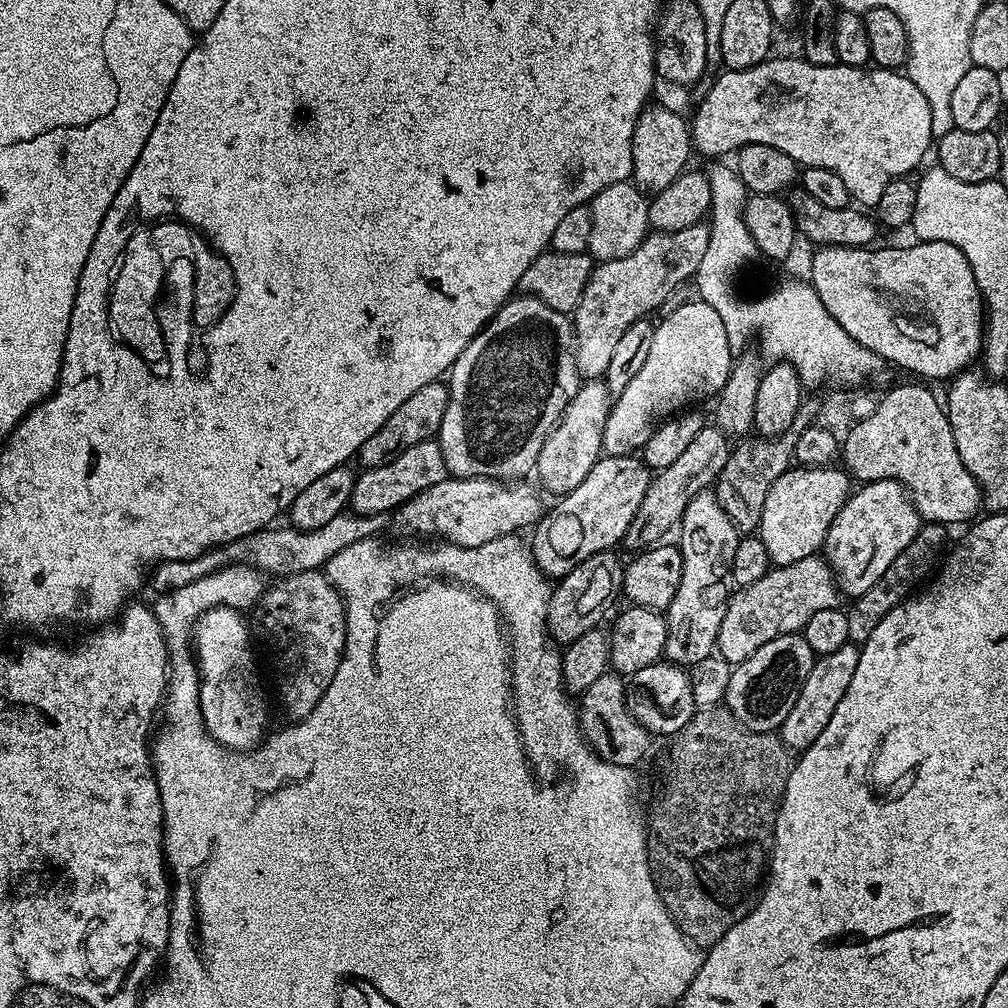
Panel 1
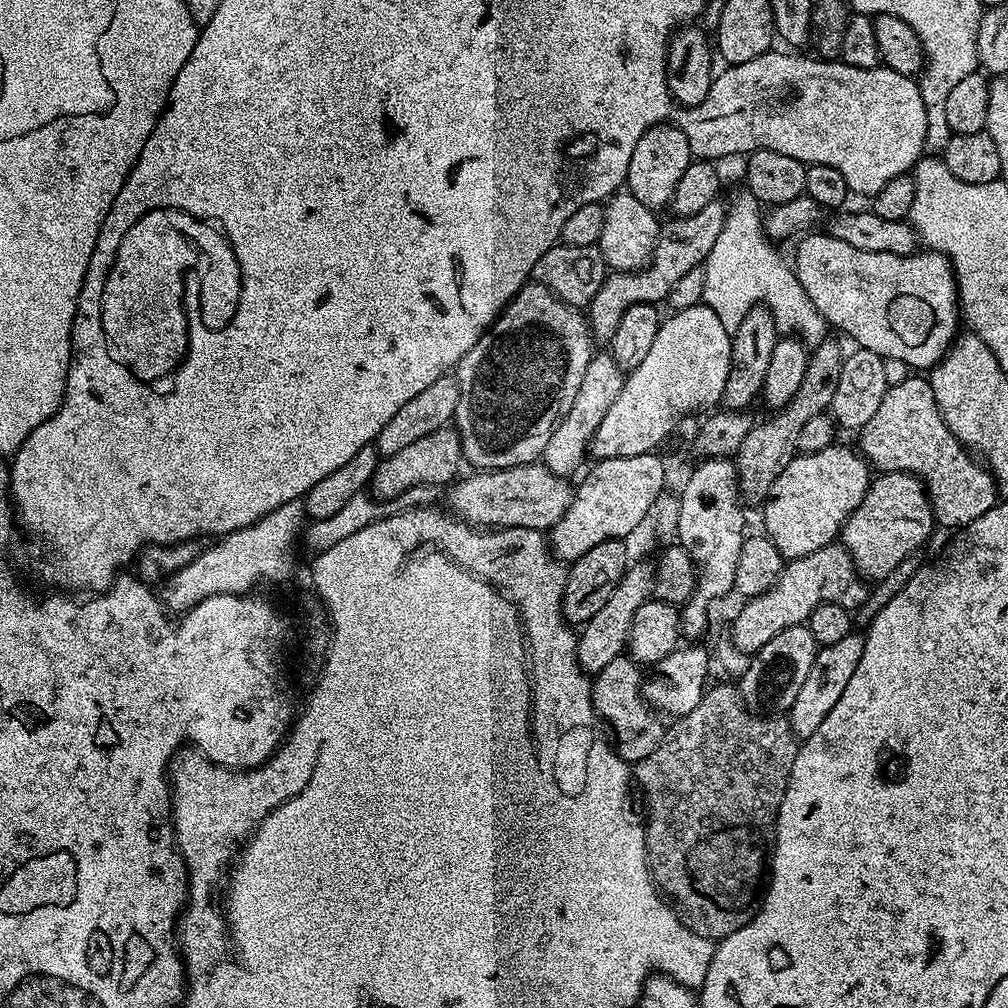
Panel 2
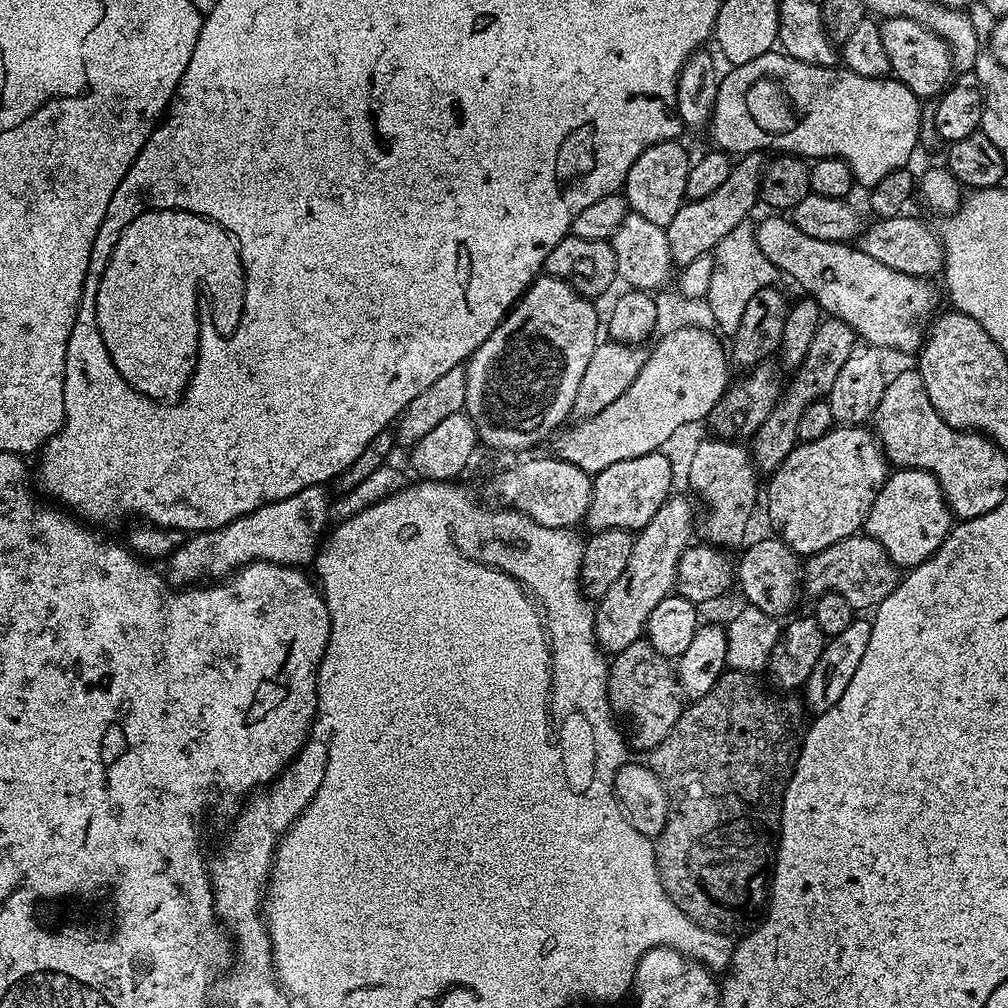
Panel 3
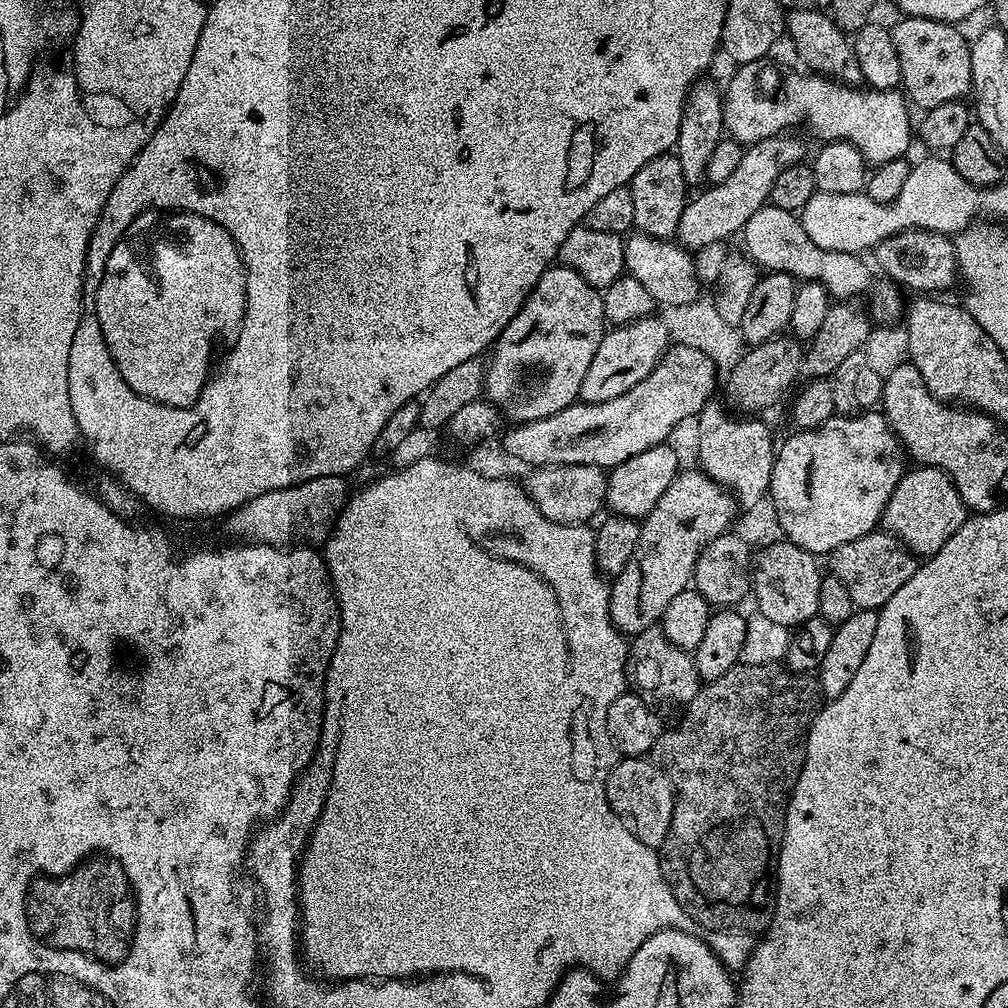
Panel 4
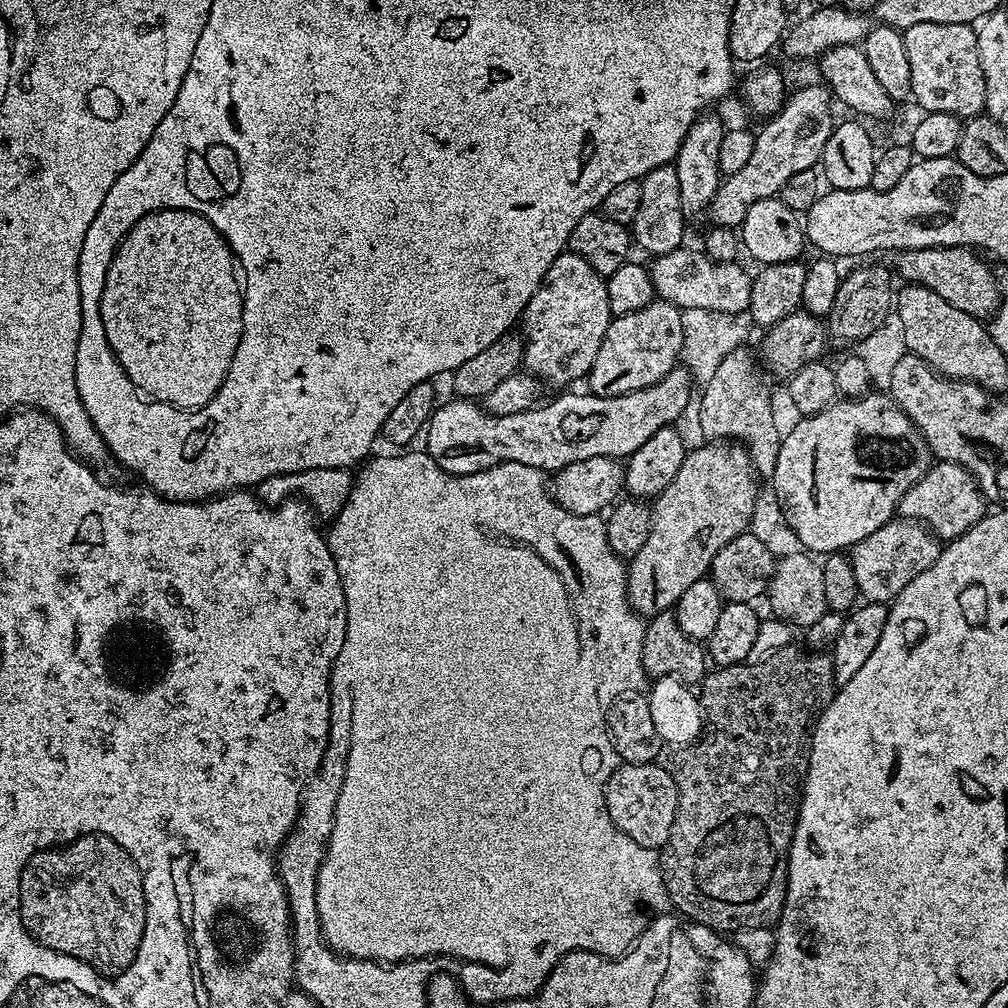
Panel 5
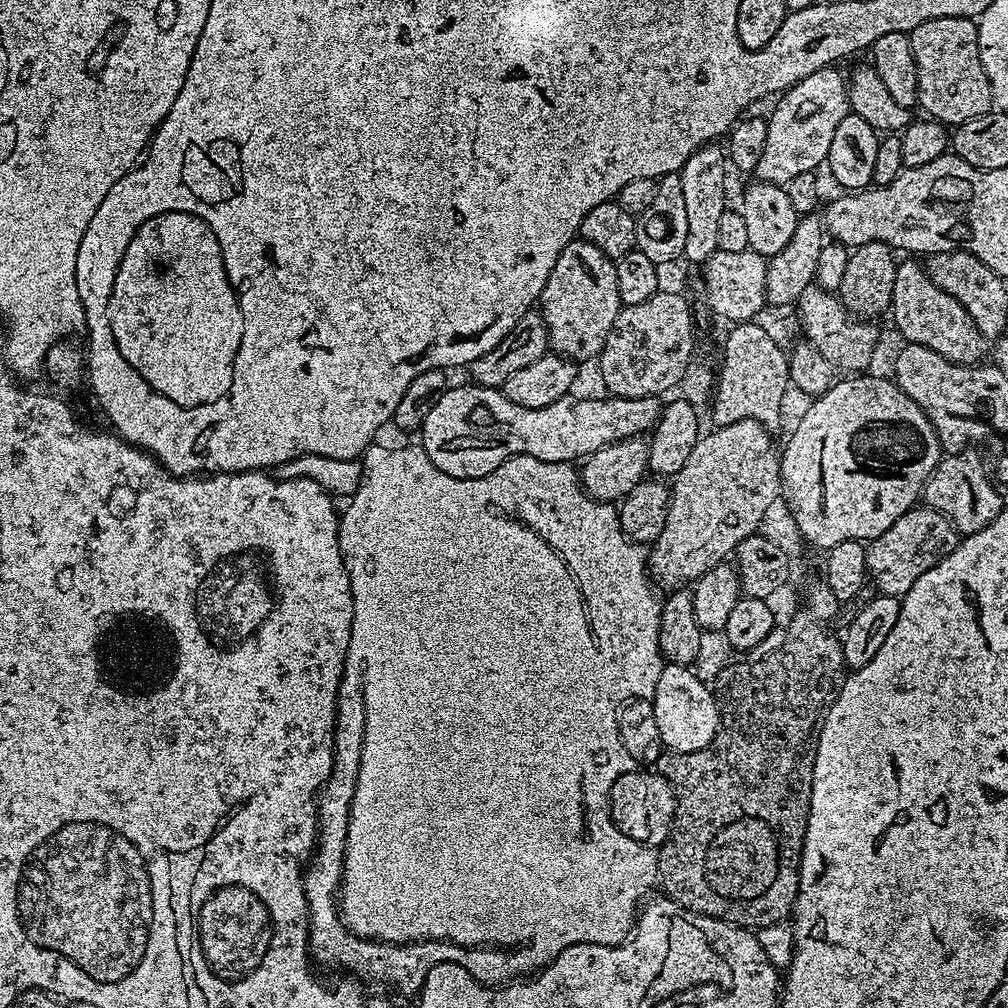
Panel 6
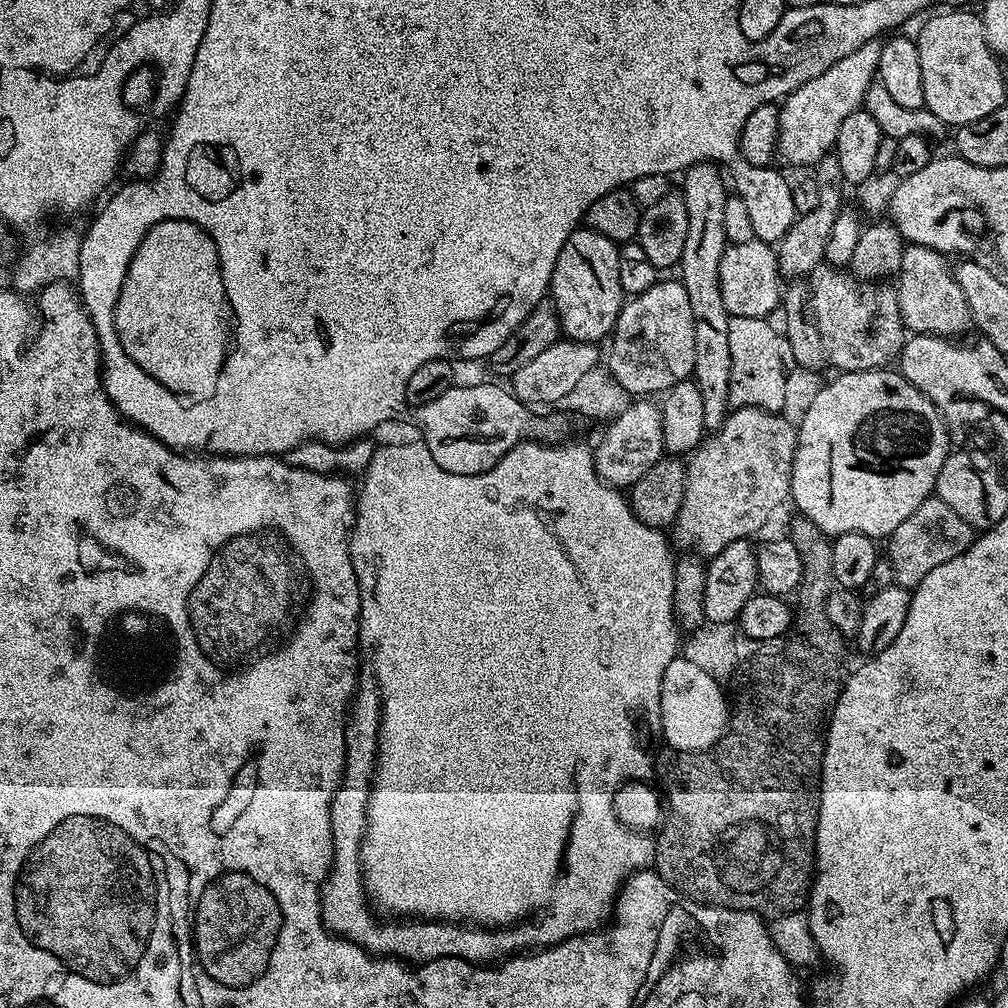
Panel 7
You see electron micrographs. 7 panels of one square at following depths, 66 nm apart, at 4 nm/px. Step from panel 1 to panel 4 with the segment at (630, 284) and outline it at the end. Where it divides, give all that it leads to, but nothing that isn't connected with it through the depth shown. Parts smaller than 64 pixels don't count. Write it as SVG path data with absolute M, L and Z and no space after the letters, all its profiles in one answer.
M783 134L768 137L756 144L747 145L742 162L734 169L734 174L726 182L705 187L705 192L695 193L682 210L676 236L679 243L689 250L697 250L714 241L728 242L732 235L743 233L746 222L753 214L769 203L768 195L778 182L778 174L790 166L801 163L804 157L804 144L796 134Z

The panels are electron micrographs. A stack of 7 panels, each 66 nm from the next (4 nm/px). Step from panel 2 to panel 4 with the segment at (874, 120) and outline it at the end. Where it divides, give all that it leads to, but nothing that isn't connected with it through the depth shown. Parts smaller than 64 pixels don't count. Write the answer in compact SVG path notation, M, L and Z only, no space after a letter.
M765 58L763 60L755 60L752 63L746 63L739 65L735 70L734 76L731 78L728 88L727 84L724 90L724 108L723 108L723 118L724 126L727 135L734 140L739 141L742 146L747 146L749 144L756 144L758 141L765 140L768 137L774 137L783 135L788 131L791 131L794 126L807 123L816 133L818 133L820 141L831 142L834 140L845 140L849 144L856 146L857 149L864 156L865 161L872 166L877 164L885 164L888 161L894 161L901 159L906 153L904 153L910 146L910 114L908 112L908 102L905 95L898 91L897 89L892 89L890 91L878 91L876 89L864 89L856 86L846 85L829 80L827 77L823 77L819 74L796 74L788 70L784 66L779 66L776 62L770 62L771 59Z

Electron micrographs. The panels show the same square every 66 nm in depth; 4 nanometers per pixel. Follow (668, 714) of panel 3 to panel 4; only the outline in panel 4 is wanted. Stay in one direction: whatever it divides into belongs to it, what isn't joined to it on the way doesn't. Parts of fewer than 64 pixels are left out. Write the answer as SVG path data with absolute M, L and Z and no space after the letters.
M663 627L647 628L631 637L628 649L627 679L636 683L640 696L649 701L677 700L680 706L687 706L702 687L702 681L693 653L684 652L670 638L666 638Z

